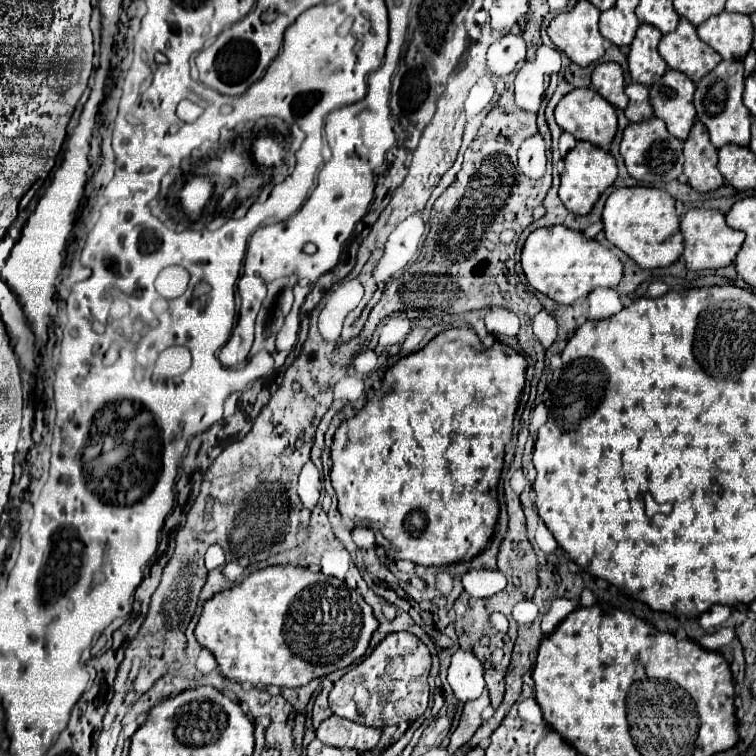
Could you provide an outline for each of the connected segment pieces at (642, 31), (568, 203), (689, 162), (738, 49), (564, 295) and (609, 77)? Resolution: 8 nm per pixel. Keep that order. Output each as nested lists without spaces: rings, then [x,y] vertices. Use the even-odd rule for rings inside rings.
[[[641,25],[637,29],[637,35],[631,43],[631,51],[627,57],[629,73],[635,83],[643,83],[651,87],[667,71],[667,63],[657,51],[659,39],[661,39],[661,31],[657,31],[653,25]]]
[[[577,141],[577,145],[565,155],[563,161],[565,161],[565,169],[561,173],[559,197],[569,211],[577,215],[587,215],[595,205],[595,201],[599,199],[599,195],[607,187],[611,187],[613,181],[617,179],[617,161],[609,151],[587,141]]]
[[[695,121],[685,141],[683,173],[697,191],[713,191],[725,183],[717,169],[717,147],[709,141],[709,133],[701,121]]]
[[[723,11],[697,27],[699,39],[709,43],[723,59],[743,59],[751,49],[753,25],[747,15]]]
[[[551,225],[533,231],[521,253],[521,267],[527,281],[547,297],[557,303],[575,303],[581,297],[587,297],[597,287],[615,287],[621,281],[623,263],[617,255],[597,243],[595,239],[587,239],[581,231],[569,229],[565,225]]]
[[[599,63],[591,75],[591,83],[599,95],[603,95],[611,105],[625,109],[629,97],[625,95],[625,77],[619,63]]]

